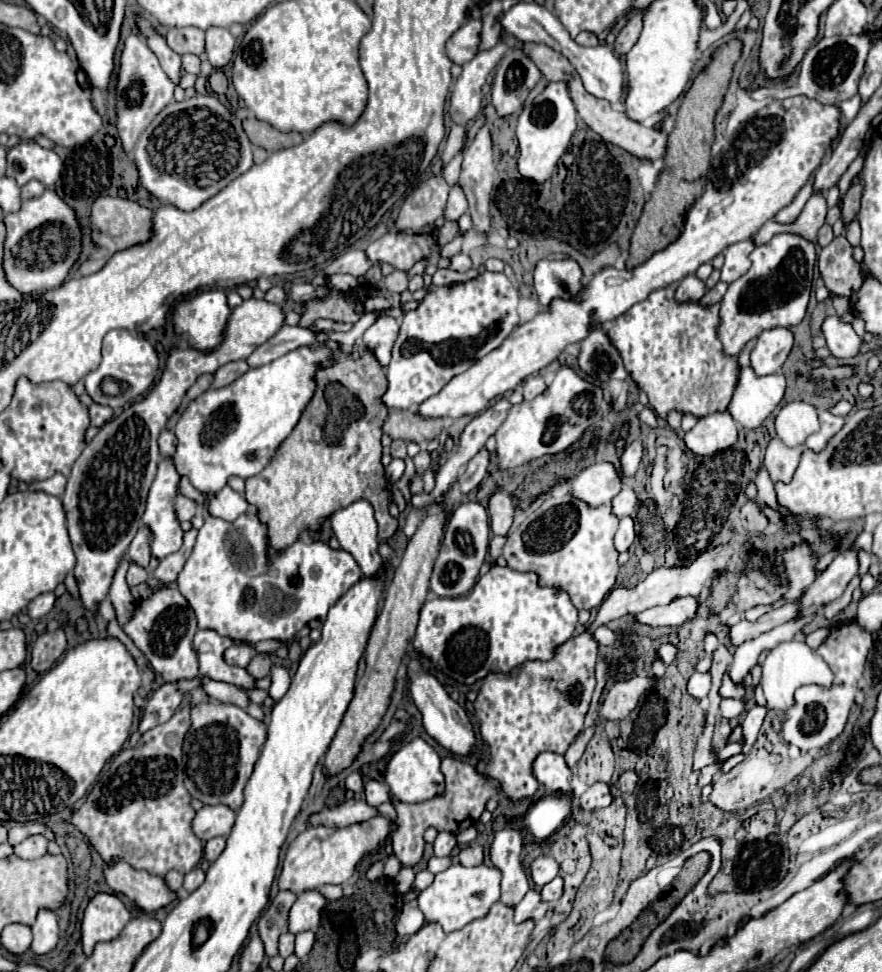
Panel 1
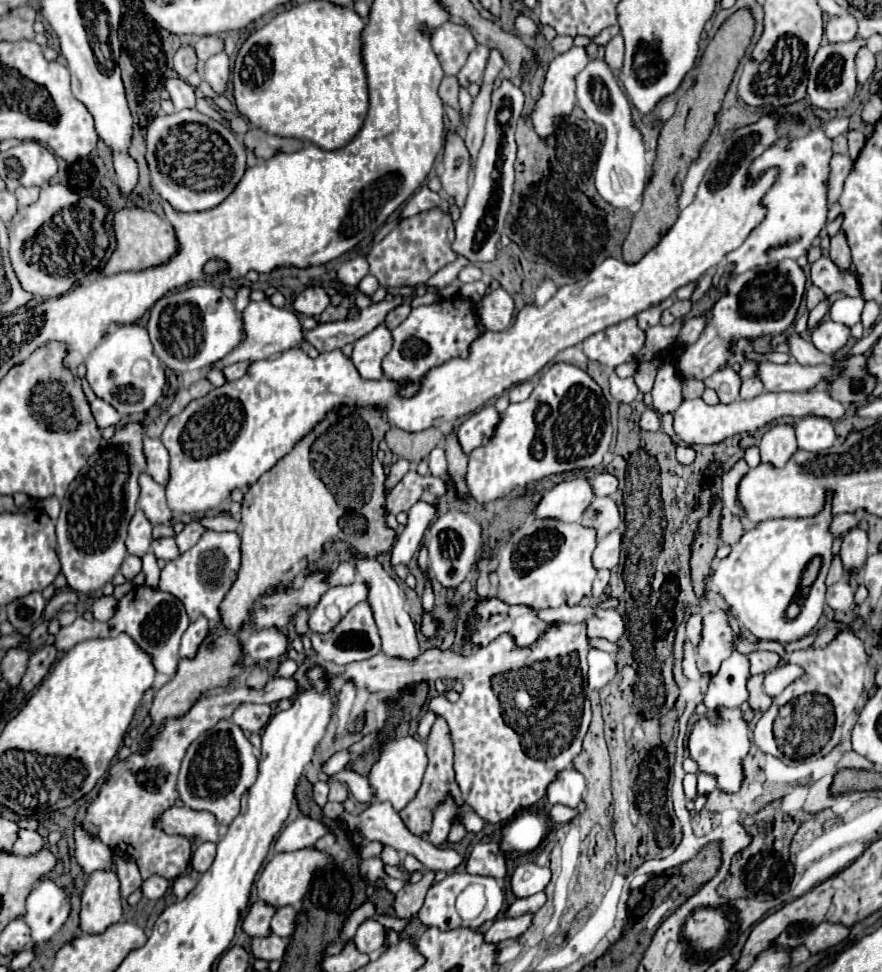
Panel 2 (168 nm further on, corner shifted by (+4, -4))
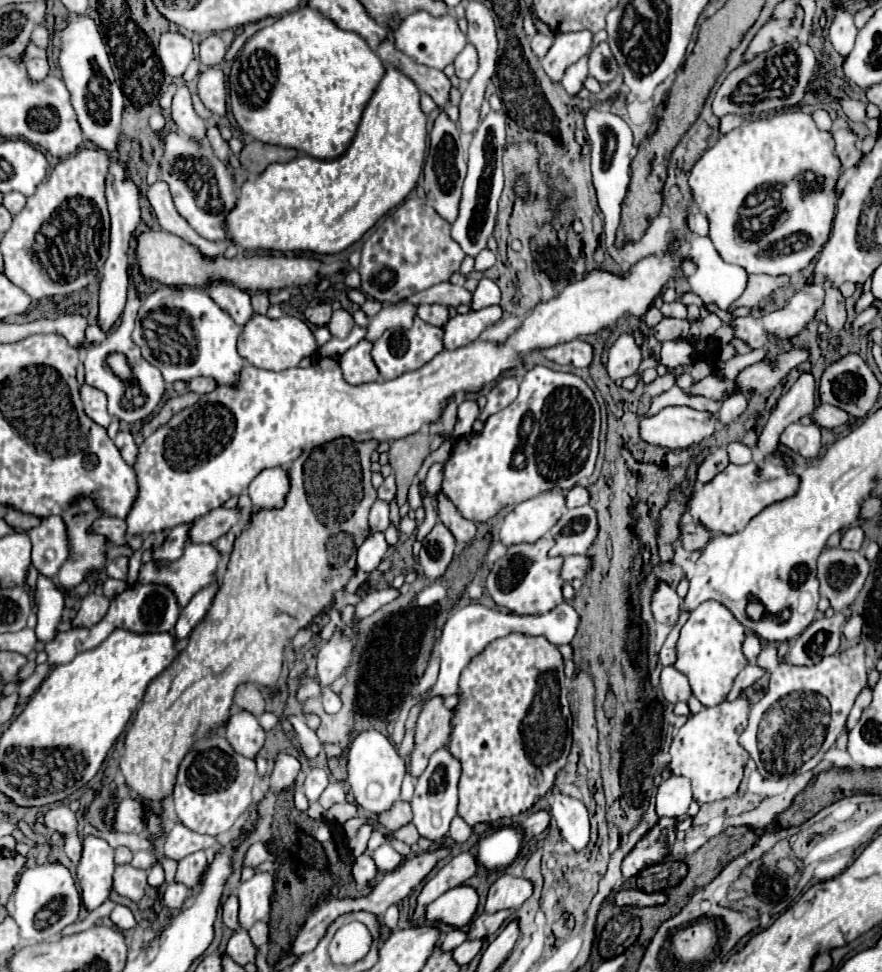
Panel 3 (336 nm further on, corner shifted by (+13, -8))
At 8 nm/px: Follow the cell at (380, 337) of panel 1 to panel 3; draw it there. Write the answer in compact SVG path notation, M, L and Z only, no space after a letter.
M362 339L356 347L348 349L344 355L340 355L340 367L344 373L344 379L352 385L368 383L368 381L378 381L380 373L372 361L372 341Z

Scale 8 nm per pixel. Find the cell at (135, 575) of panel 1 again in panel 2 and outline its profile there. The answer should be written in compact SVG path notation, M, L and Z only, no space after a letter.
M127 555L123 565L121 565L121 573L125 575L125 579L131 581L139 571L141 571L141 559L135 555Z

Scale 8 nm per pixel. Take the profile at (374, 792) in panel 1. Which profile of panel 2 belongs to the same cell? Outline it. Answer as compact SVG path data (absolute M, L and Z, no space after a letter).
M343 769L343 771L335 773L335 775L329 775L329 781L327 781L327 783L333 783L333 781L345 783L345 785L349 787L351 795L353 795L357 801L361 801L361 803L373 801L373 793L371 793L371 785L369 785L367 777L357 775L357 773L351 771L351 769Z

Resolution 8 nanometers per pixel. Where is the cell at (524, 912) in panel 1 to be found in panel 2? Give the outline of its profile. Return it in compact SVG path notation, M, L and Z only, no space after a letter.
M501 915L501 917L495 919L495 923L489 927L489 931L483 935L483 941L497 945L505 939L515 939L531 925L531 917L533 915L523 915L523 917L511 919L511 917Z

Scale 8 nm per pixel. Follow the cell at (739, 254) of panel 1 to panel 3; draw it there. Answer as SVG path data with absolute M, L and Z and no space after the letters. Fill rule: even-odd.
M790 108L778 117L764 121L750 121L722 135L720 141L712 149L708 149L702 155L702 159L694 165L690 173L690 189L700 209L706 211L708 215L710 239L724 261L740 265L742 269L746 269L746 273L794 275L810 265L810 261L820 253L822 245L830 235L836 205L834 185L840 173L842 167L838 157L834 155L832 135L828 131L820 131L810 115ZM762 187L772 187L780 191L780 201L778 201L778 213L774 215L772 223L756 233L752 229L750 217L746 217L748 211L746 199Z

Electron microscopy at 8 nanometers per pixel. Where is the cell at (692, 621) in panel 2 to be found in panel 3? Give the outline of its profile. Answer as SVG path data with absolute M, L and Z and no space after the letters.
M660 583L654 593L654 599L652 599L654 619L668 627L674 627L680 617L680 603L682 603L682 599L678 597L678 593L674 589L670 589L666 583Z

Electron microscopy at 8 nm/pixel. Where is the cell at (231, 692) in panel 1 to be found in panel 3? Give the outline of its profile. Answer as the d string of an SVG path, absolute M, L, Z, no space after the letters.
M244 709L232 713L226 721L226 739L236 753L244 757L254 757L264 743L264 729L258 723L258 717L246 713Z

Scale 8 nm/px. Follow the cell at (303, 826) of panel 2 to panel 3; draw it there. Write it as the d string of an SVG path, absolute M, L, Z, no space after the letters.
M266 841L254 843L254 845L248 849L248 853L246 853L244 865L248 865L248 867L258 867L258 865L262 865L270 855L272 855L272 849L270 849L270 845L268 845Z

